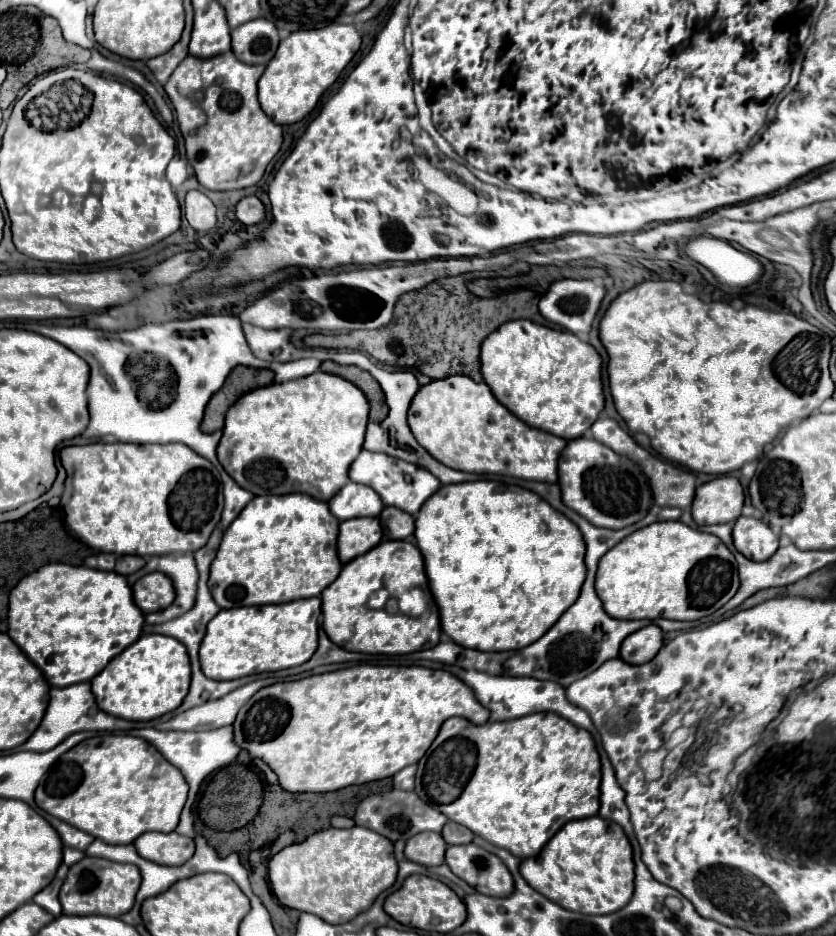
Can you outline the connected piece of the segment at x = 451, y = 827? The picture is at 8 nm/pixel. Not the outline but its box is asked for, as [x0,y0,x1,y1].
[442,821,474,845]

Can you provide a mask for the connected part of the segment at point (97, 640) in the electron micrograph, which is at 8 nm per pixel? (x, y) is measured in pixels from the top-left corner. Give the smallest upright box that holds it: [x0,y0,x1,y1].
[8,563,144,687]

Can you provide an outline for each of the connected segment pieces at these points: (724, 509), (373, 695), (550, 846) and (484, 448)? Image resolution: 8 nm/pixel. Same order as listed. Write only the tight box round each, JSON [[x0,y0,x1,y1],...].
[[692,477,744,525],[232,665,490,793],[520,815,634,915],[408,375,566,483]]

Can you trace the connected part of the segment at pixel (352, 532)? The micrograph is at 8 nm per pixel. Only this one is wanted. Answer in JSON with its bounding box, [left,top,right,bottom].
[338,517,382,565]

